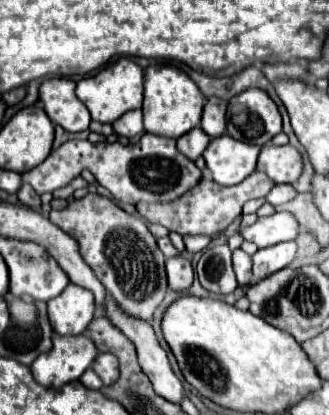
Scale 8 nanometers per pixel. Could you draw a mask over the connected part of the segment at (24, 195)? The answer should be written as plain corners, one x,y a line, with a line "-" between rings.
23,185
23,187
19,189
17,197
19,197
19,201
21,201
23,205
27,205
27,207
31,207
31,209
37,209
37,207
41,205
39,195
37,195
37,193
33,191
33,187
29,187
29,185

